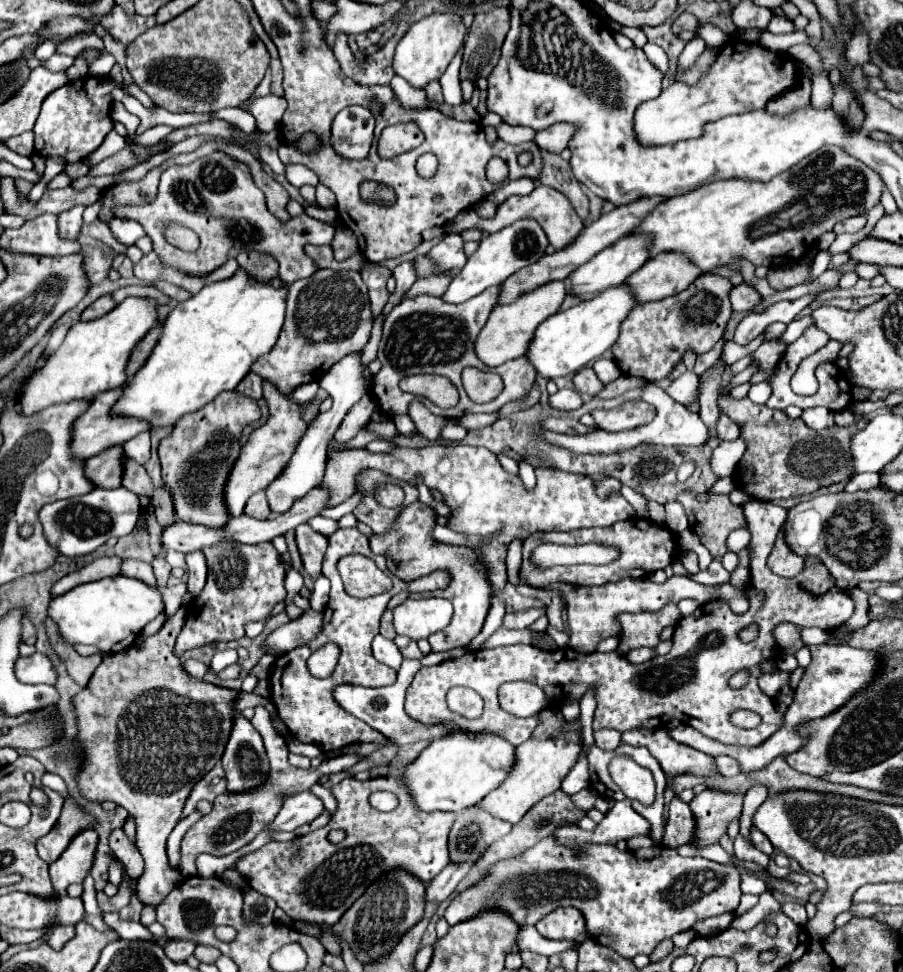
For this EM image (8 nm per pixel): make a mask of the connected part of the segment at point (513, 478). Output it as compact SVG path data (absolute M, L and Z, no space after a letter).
M426 446L426 448L394 448L392 452L372 454L368 450L332 450L326 460L324 480L320 488L328 488L328 508L342 504L354 494L354 476L362 468L378 468L396 480L404 480L412 486L426 484L430 490L438 490L444 498L444 504L450 508L448 528L462 532L466 536L480 536L486 542L478 546L482 552L478 556L480 566L484 568L488 582L492 582L492 600L490 610L484 622L482 632L470 640L468 650L480 650L482 644L502 626L506 614L500 592L508 582L506 570L506 552L514 538L524 542L530 534L550 531L572 531L592 526L610 526L614 522L636 516L630 502L612 492L608 498L596 494L596 484L582 474L568 474L562 470L552 470L546 466L536 468L536 488L526 490L520 476L506 472L496 454L486 448L474 446Z

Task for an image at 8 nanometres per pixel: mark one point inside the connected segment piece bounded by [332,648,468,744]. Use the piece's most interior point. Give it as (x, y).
(382, 708)

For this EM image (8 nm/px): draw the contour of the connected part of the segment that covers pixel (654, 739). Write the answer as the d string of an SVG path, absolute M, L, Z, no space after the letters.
M656 728L656 730L628 730L622 734L622 742L630 746L646 746L652 756L660 762L662 770L668 776L678 776L678 774L700 774L700 776L712 776L714 774L714 758L694 750L690 746L678 744L672 740L666 728Z

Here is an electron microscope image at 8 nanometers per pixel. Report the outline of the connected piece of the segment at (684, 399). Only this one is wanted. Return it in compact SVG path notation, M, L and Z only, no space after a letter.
M686 352L684 364L686 364L687 371L683 376L674 380L666 390L669 396L684 406L694 402L699 385L699 377L694 373L694 360L696 360L696 354Z

